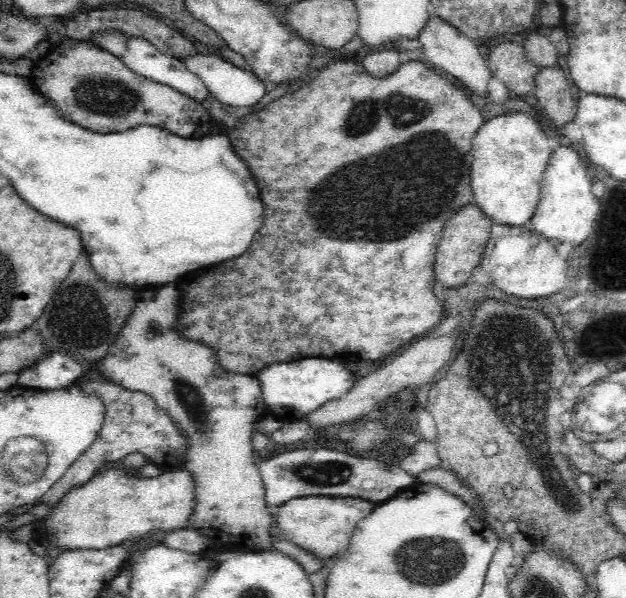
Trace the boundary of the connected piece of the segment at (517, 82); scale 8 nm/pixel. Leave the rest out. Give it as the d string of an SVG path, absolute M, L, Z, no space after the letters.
M498 39L498 43L492 48L489 48L490 53L487 54L486 62L491 74L508 89L510 96L531 94L534 90L534 77L538 73L538 68L531 65L531 62L525 55L523 46L509 42L503 39Z

